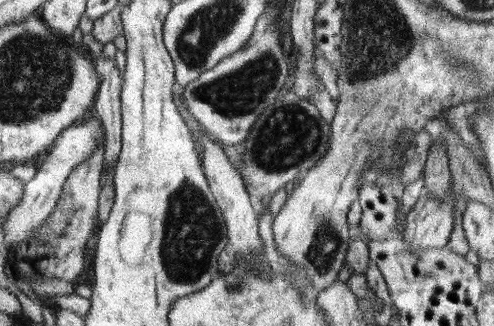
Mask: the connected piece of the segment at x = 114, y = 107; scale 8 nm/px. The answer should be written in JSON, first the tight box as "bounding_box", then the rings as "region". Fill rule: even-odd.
{"bounding_box":[95,57,122,165],"region":[[[99,57],[99,75],[102,75],[102,89],[99,90],[98,102],[95,102],[95,110],[101,116],[103,128],[105,128],[106,146],[105,162],[114,165],[119,158],[122,147],[122,111],[120,93],[122,79],[115,60],[106,60]]]}

